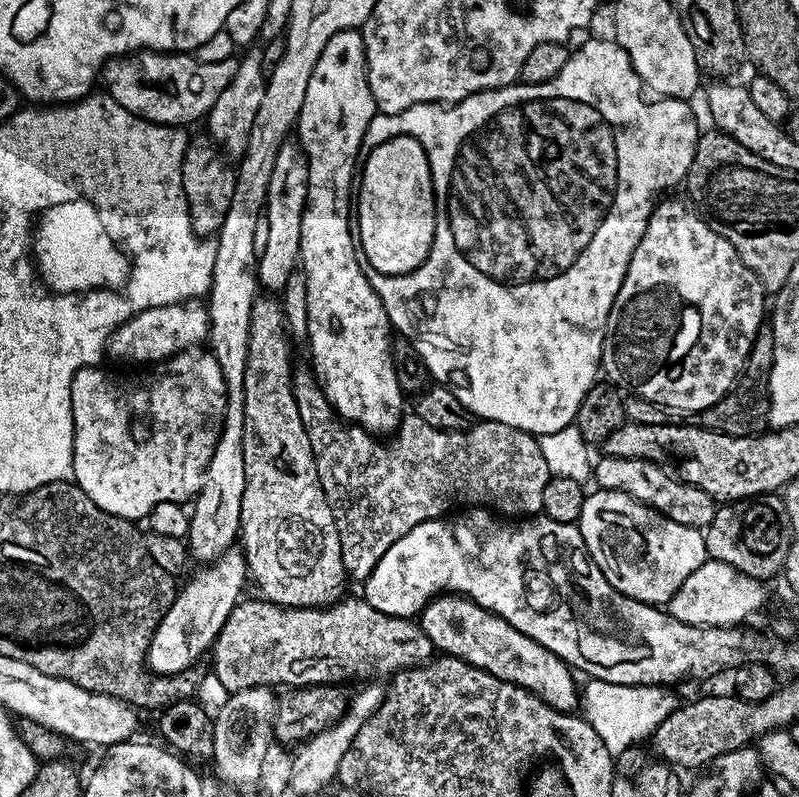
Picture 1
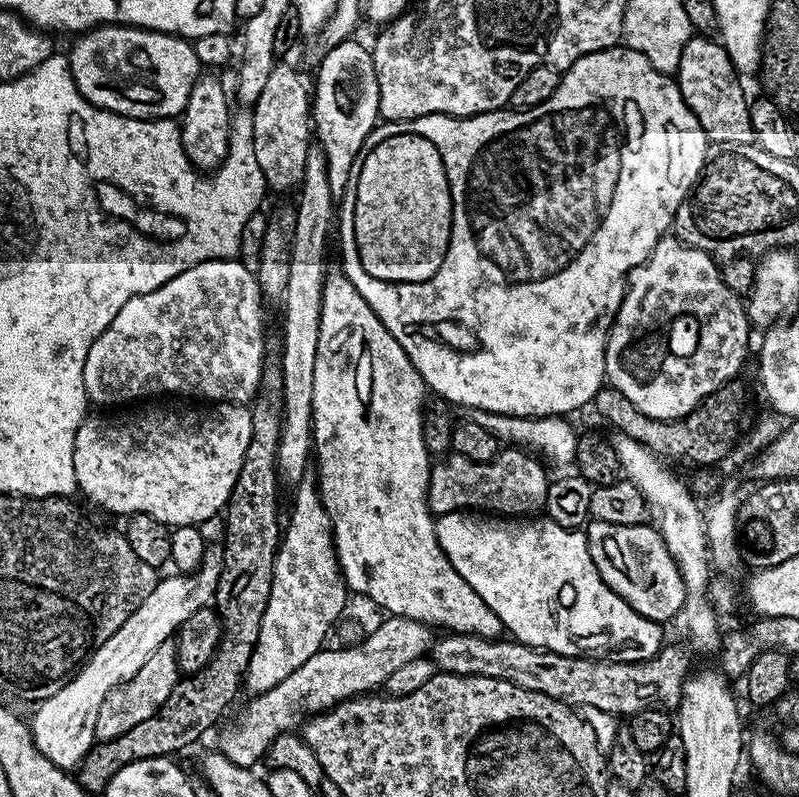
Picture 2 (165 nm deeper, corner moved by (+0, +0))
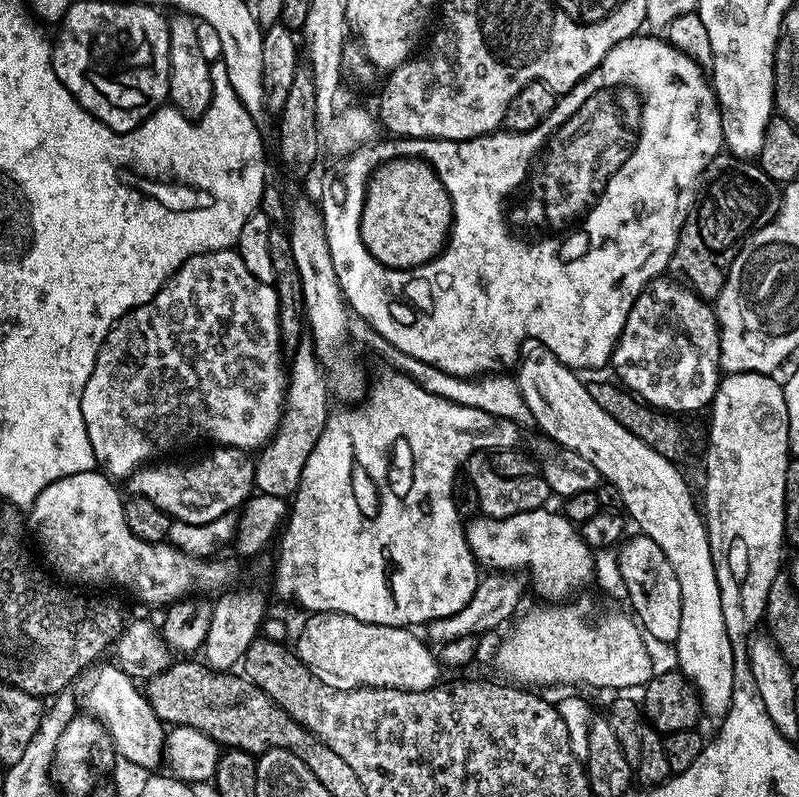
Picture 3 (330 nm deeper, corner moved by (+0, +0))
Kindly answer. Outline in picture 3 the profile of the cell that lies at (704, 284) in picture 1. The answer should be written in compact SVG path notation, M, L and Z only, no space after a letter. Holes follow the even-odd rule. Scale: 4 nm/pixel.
M668 278L653 280L638 294L626 318L626 326L616 339L616 349L612 351L610 368L616 371L615 379L627 391L661 413L676 414L672 412L696 412L699 408L707 409L722 379L720 332L716 327L716 315L691 288L675 279L664 279Z

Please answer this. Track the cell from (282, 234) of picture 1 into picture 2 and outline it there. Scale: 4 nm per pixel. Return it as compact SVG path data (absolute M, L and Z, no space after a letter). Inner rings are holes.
M277 62L270 70L270 78L266 82L266 86L262 89L262 94L258 94L255 104L251 105L250 111L252 113L252 125L254 126L254 154L258 158L258 166L262 166L262 174L266 178L268 188L276 192L288 192L299 189L300 182L303 178L303 172L306 170L306 156L307 151L310 150L314 144L314 125L312 122L312 96L310 95L310 88L304 85L304 80L291 68L290 65L284 64L288 62Z

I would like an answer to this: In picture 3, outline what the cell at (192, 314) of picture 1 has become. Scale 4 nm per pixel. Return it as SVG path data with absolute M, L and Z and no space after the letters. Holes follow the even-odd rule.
M225 250L223 252L203 252L197 256L191 256L184 265L165 282L158 295L148 304L143 304L127 312L121 320L116 321L106 334L102 346L96 355L94 370L82 390L82 410L86 419L86 430L92 443L92 449L98 454L104 454L108 444L103 440L103 436L112 443L112 448L120 452L125 448L128 451L128 464L124 460L112 460L106 467L109 477L121 478L129 475L130 469L135 470L147 465L151 456L156 456L159 452L164 452L167 448L172 448L175 444L180 444L183 440L213 440L211 443L216 446L226 448L242 448L245 450L260 450L268 443L276 433L276 428L280 424L280 418L284 412L286 389L286 356L280 347L280 335L278 334L278 298L276 290L270 284L258 282L250 270L246 270L246 262L242 262L240 253L235 250ZM103 404L121 404L128 411L128 420L112 421L108 420L103 424L100 420L94 420L92 415L99 410Z

